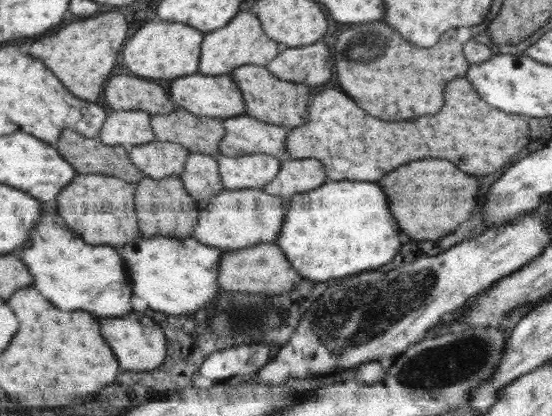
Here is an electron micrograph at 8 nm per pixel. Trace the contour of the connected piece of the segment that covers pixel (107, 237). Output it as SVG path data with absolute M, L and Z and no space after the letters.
M79 174L65 187L58 201L58 215L67 228L75 230L83 241L95 246L105 245L119 249L139 237L134 193L136 184L124 179L103 174Z

